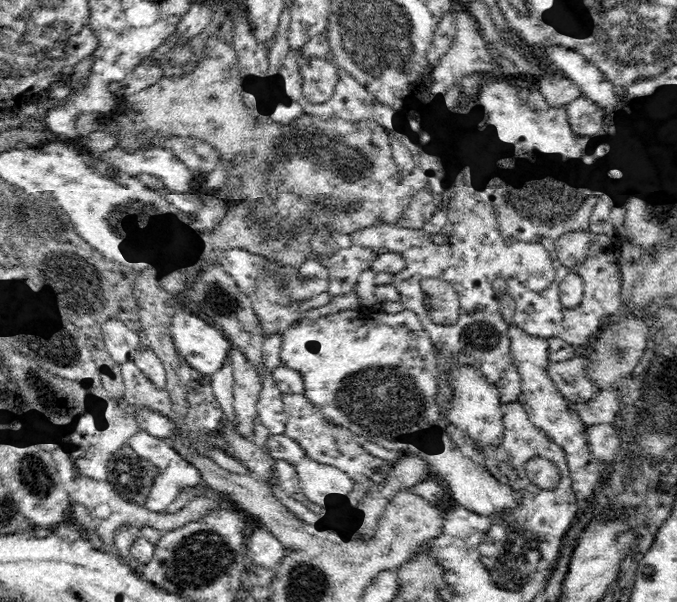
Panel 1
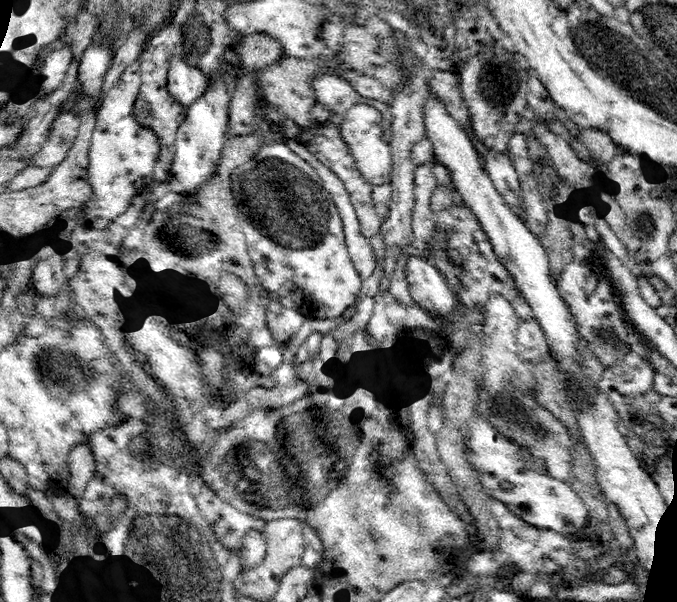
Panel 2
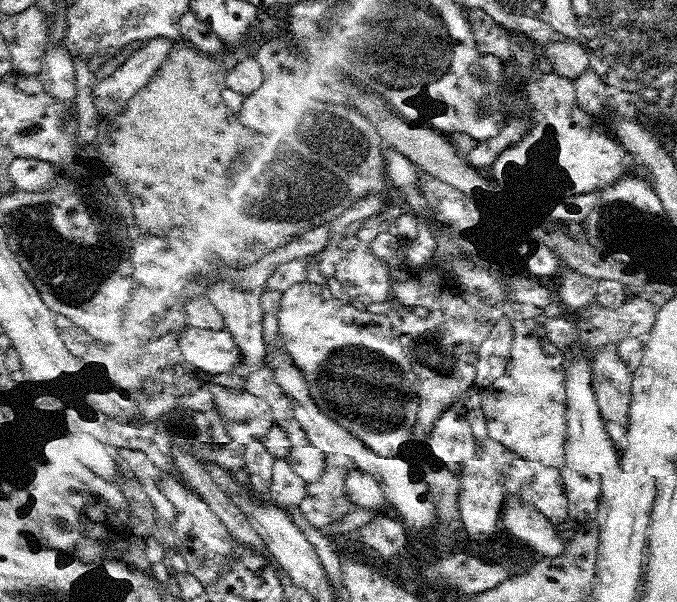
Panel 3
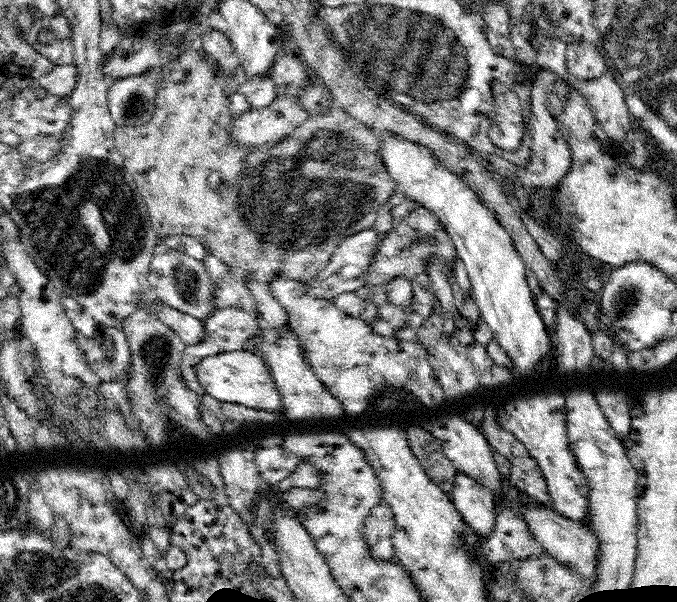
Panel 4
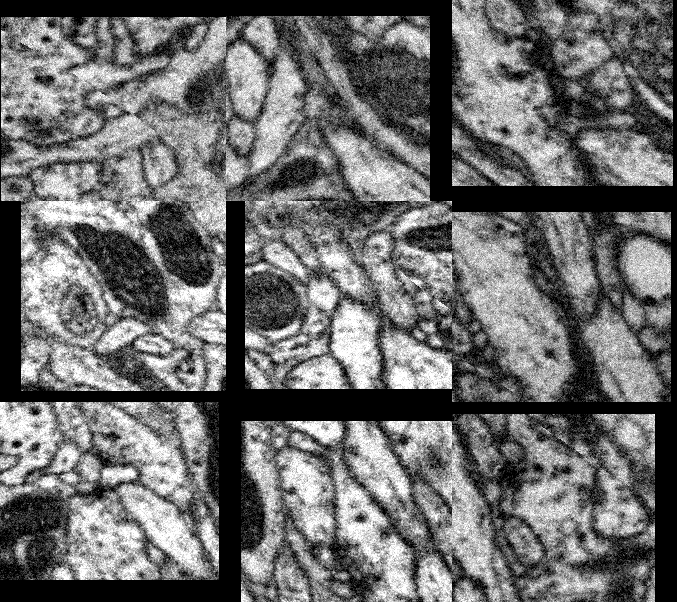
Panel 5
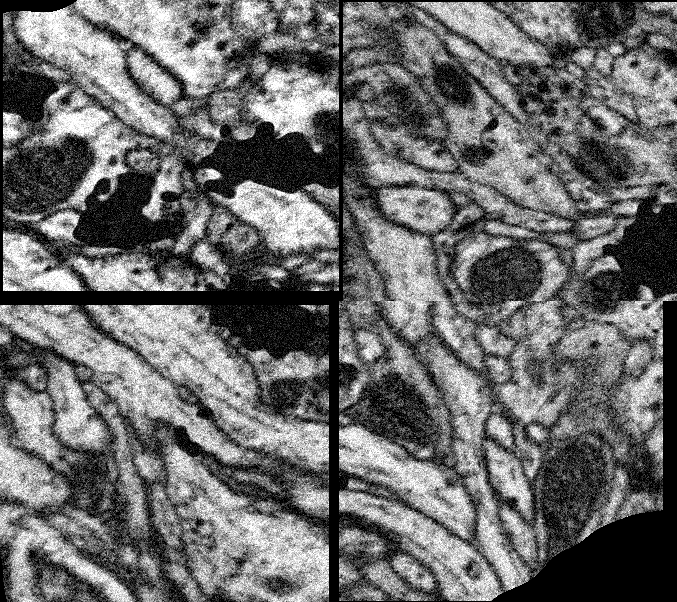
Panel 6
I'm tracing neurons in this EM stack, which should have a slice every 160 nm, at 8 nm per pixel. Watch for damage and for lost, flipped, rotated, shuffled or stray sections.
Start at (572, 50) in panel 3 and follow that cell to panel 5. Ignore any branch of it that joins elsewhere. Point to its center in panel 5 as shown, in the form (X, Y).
(582, 48)

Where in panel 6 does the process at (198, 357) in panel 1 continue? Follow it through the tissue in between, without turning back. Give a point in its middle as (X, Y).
(427, 210)

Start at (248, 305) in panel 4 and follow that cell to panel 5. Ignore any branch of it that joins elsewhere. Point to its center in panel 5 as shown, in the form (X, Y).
(276, 251)

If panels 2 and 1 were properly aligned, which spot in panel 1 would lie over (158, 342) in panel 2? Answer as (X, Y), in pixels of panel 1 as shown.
(493, 240)

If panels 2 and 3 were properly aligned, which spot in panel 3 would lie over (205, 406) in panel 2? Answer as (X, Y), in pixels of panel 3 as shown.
(411, 191)

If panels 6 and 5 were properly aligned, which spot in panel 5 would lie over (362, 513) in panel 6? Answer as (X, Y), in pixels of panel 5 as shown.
(399, 115)

